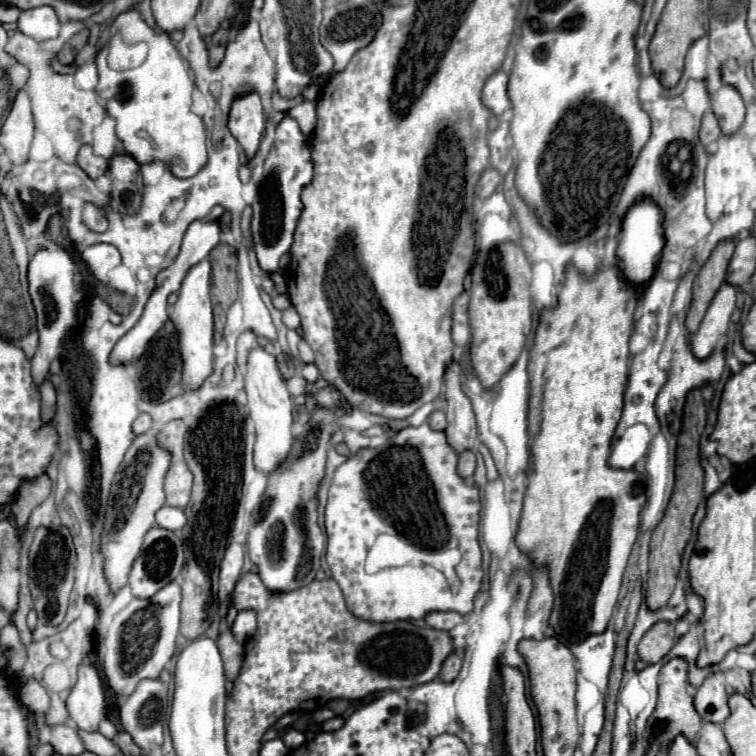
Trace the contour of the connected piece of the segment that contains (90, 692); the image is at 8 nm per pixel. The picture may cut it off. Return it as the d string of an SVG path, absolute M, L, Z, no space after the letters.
M88 661L78 669L78 681L66 701L70 717L82 731L98 731L98 723L104 719L106 695L104 681L98 669Z

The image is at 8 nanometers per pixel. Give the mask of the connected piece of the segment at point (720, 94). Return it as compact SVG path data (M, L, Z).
M724 83L710 97L710 103L712 103L712 111L718 117L718 123L720 123L724 135L734 133L742 125L742 121L744 121L744 101L742 101L736 87Z

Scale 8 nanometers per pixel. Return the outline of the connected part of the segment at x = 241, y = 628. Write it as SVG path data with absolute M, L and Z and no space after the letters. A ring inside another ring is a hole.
M240 611L234 625L232 625L232 635L238 643L246 643L248 637L256 631L256 615L254 611Z

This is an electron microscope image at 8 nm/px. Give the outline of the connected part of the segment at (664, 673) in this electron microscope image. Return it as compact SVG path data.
M674 657L668 663L664 663L658 675L658 705L646 725L648 741L662 741L664 749L676 735L684 735L688 741L694 741L694 737L702 729L702 719L696 713L694 699L688 695L686 687L688 687L688 663L682 657Z

